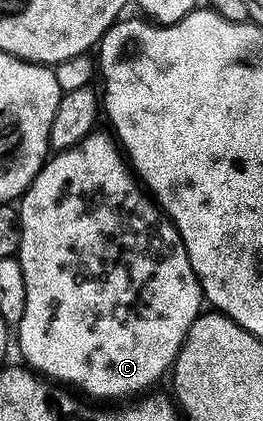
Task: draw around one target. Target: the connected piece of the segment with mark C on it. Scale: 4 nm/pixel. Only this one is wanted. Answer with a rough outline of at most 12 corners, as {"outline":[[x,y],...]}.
{"outline":[[107,133],[19,199],[27,369],[100,404],[206,299]]}

